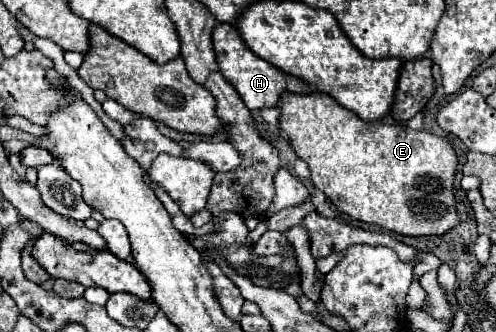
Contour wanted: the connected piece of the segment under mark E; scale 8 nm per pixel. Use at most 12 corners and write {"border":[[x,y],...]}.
{"border":[[283,93],[279,125],[341,213],[459,225],[443,137]]}

